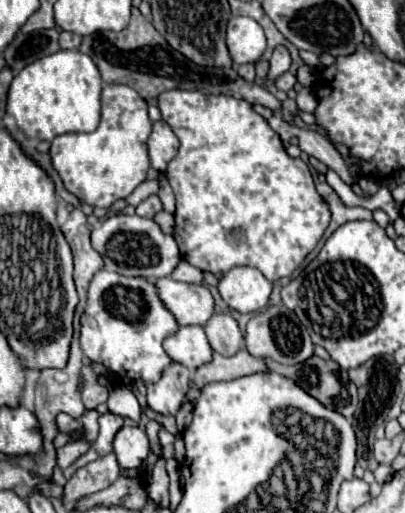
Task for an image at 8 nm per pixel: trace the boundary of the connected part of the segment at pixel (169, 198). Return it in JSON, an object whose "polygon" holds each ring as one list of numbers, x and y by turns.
{"polygon":[[162,177,162,181,160,181,160,191,158,191,158,197,160,197,162,205,164,205,164,211,174,213,176,201,174,201,174,193,172,193,172,189,170,189,170,185,168,185,168,181,166,181,166,177]]}

